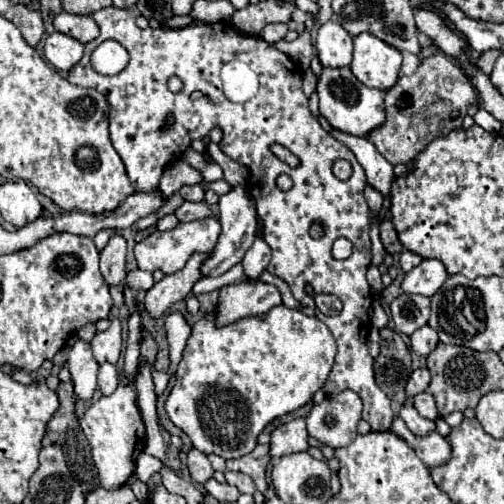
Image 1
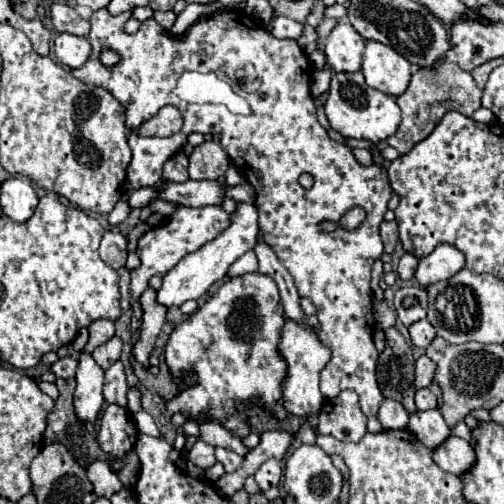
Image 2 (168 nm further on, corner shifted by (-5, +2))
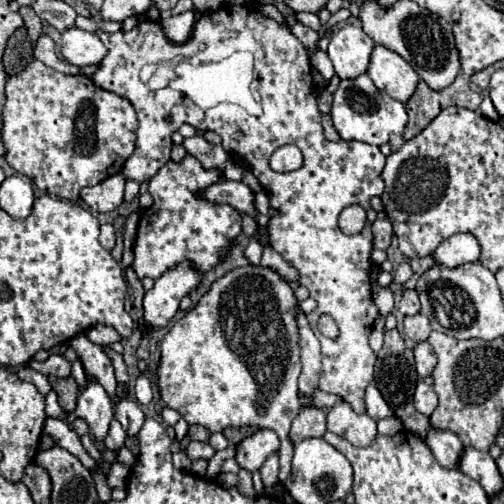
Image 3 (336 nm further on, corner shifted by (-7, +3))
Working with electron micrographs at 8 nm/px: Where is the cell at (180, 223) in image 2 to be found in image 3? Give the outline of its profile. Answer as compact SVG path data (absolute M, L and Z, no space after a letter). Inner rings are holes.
M186 154L182 162L170 160L150 178L148 192L154 202L140 214L134 242L132 266L136 266L138 278L150 276L156 280L184 260L188 260L196 272L208 272L226 260L226 250L242 234L242 216L228 204L214 204L202 198L208 186L224 180L222 170L202 168L200 160L192 154Z

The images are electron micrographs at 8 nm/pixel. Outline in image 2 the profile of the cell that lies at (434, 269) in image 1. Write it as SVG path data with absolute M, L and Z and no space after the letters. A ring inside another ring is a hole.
M438 245L430 255L422 257L416 269L416 279L422 287L454 277L464 267L464 255L452 245Z

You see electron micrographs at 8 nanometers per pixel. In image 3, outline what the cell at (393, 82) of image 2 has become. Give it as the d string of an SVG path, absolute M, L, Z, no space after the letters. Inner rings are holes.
M384 46L374 48L366 74L372 78L378 90L386 92L398 102L406 102L414 94L420 80L414 68L402 56Z

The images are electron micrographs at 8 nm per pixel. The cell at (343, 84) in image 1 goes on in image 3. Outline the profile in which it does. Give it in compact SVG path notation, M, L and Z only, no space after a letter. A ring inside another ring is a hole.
M362 74L352 80L342 80L334 92L332 104L332 122L342 140L358 140L374 146L388 142L390 134L402 134L408 122L408 114L402 102L390 98L386 92L378 90L368 74Z

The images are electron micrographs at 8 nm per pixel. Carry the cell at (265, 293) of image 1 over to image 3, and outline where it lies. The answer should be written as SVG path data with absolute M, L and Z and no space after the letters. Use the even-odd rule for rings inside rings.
M242 266L242 268L236 268L228 274L224 274L222 278L218 278L212 286L210 286L210 292L206 292L200 302L196 304L194 310L190 310L184 318L180 318L170 330L168 334L162 338L160 342L160 348L162 348L162 356L160 356L160 366L158 366L158 388L160 388L160 398L166 406L174 408L180 412L180 416L188 422L188 424L198 424L198 426L204 426L208 428L210 432L222 432L226 426L248 426L248 406L252 408L252 416L258 418L258 426L262 422L264 428L274 428L278 438L280 438L279 449L279 482L285 486L286 478L290 476L290 462L292 462L292 452L294 452L294 446L292 442L288 440L288 430L290 430L290 424L292 420L296 418L296 414L300 412L302 404L300 404L300 398L298 398L298 374L300 374L300 346L298 346L298 328L296 328L296 308L298 308L298 300L290 288L290 284L280 276L276 274L274 270L270 268L260 268L260 266ZM238 386L248 386L248 390L244 392L242 400L238 402Z

